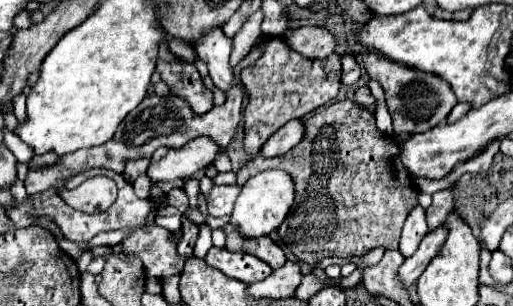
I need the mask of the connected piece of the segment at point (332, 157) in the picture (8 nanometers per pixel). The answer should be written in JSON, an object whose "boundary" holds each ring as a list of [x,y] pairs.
{"boundary":[[[341,99],[321,107],[317,113],[305,119],[303,141],[285,153],[283,157],[267,159],[263,155],[253,157],[237,171],[237,185],[243,185],[249,177],[263,169],[281,169],[293,177],[295,183],[295,203],[289,217],[277,229],[283,243],[293,251],[299,261],[317,265],[323,257],[355,257],[365,255],[375,247],[397,249],[401,227],[413,207],[419,205],[419,189],[411,183],[411,175],[403,169],[399,161],[399,147],[391,135],[381,133],[375,127],[375,115],[351,99]]]}

